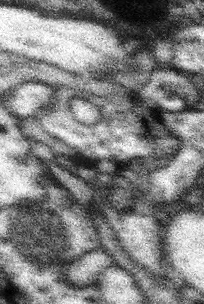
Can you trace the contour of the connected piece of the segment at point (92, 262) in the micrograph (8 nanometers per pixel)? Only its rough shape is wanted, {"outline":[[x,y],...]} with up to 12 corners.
{"outline":[[101,247],[65,267],[65,281],[89,287],[113,267]]}

